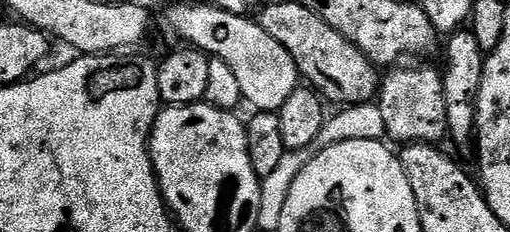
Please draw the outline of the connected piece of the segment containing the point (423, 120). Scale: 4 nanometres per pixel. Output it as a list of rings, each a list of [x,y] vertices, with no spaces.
[[[415,62],[412,68],[403,68],[404,66],[395,66],[390,69],[391,72],[382,77],[381,87],[377,97],[377,103],[385,121],[386,139],[388,141],[396,140],[399,146],[408,144],[433,144],[438,145],[439,140],[448,139],[448,128],[446,118],[445,86],[443,85],[444,73],[431,62]]]

